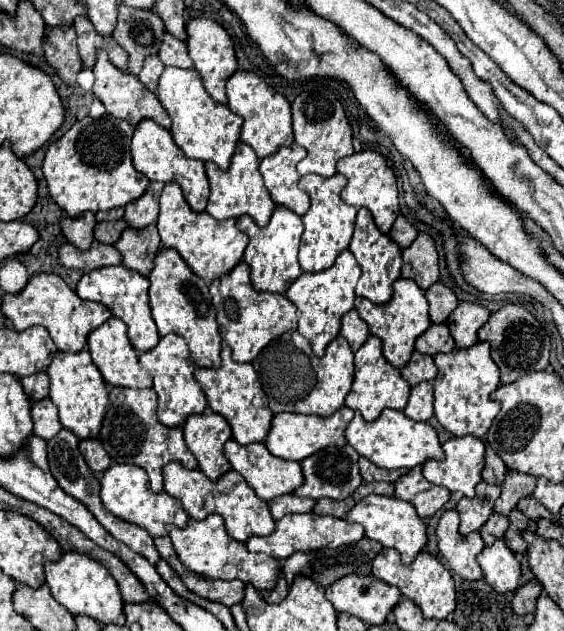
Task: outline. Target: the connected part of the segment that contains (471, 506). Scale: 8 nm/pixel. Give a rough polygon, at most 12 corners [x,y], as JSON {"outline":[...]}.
{"outline":[[481,481],[473,499],[461,499],[459,533],[479,531],[501,489]]}

